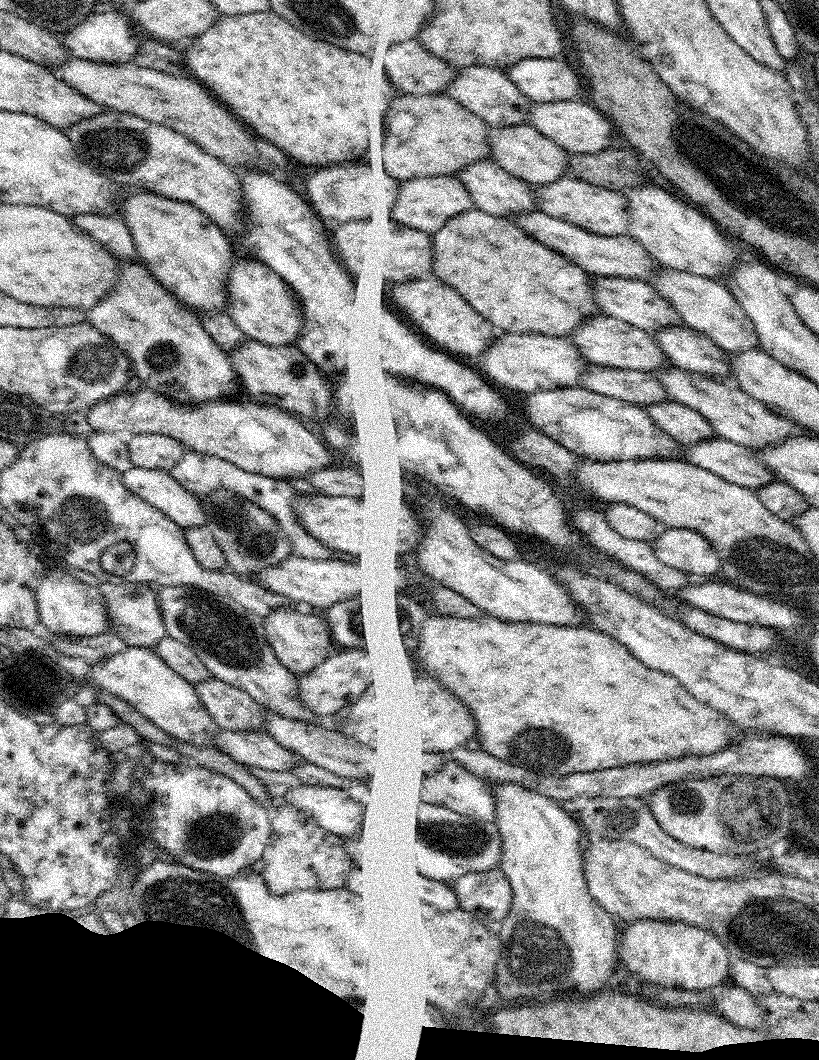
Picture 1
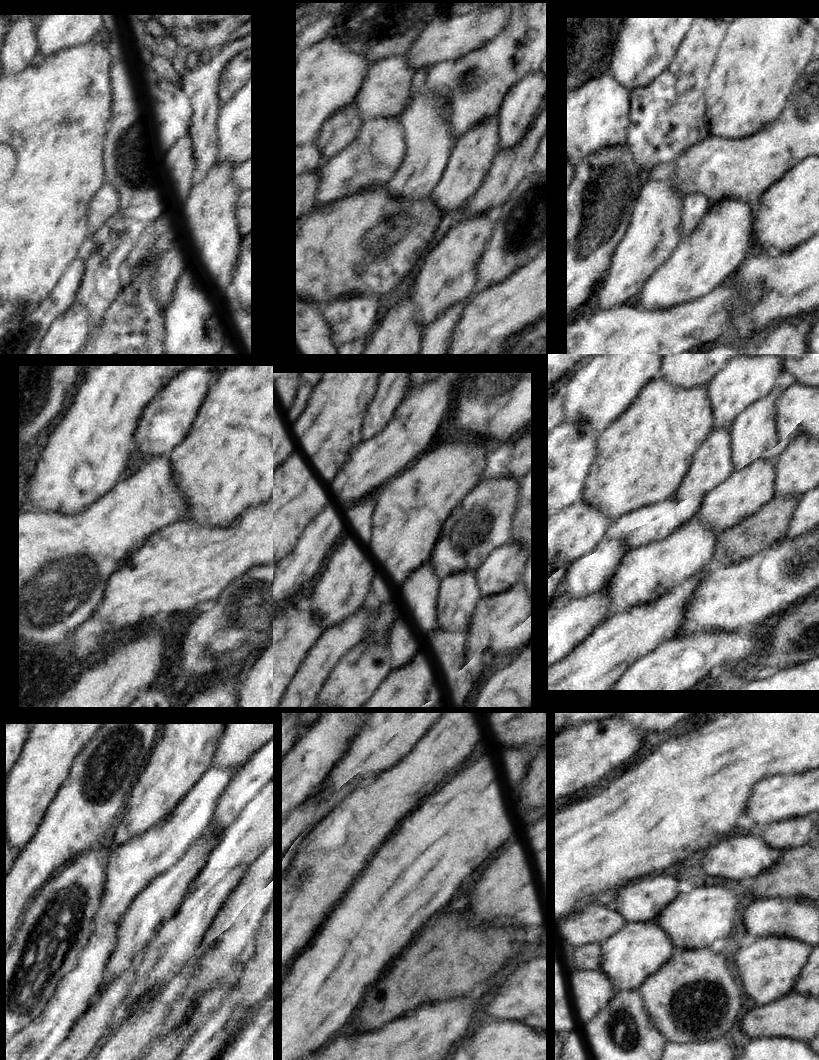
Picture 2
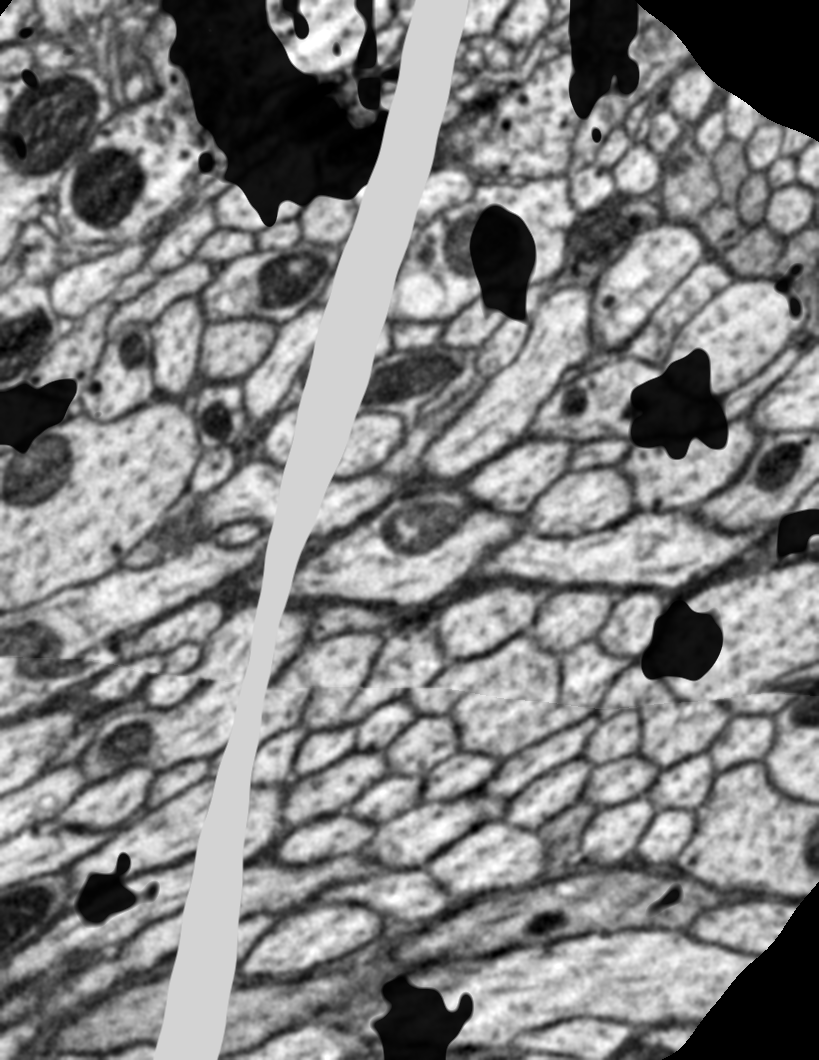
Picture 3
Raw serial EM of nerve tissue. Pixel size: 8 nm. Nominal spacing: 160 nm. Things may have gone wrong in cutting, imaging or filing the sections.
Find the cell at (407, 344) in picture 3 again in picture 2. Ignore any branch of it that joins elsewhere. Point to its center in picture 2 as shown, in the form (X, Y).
(473, 151)

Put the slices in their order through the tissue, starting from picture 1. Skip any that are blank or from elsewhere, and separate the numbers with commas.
1, 3, 2

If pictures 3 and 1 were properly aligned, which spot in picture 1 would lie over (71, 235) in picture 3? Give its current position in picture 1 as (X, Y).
(271, 832)

